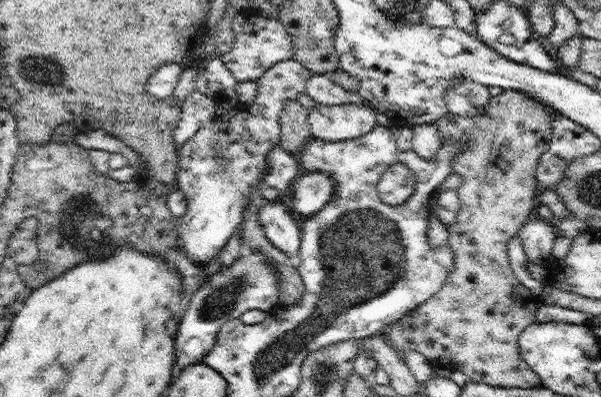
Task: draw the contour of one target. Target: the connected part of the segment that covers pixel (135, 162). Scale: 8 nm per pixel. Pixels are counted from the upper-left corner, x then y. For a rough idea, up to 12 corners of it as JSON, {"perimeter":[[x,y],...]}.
{"perimeter":[[103,130],[79,132],[74,141],[85,149],[124,155],[131,167],[147,173],[138,155]]}

